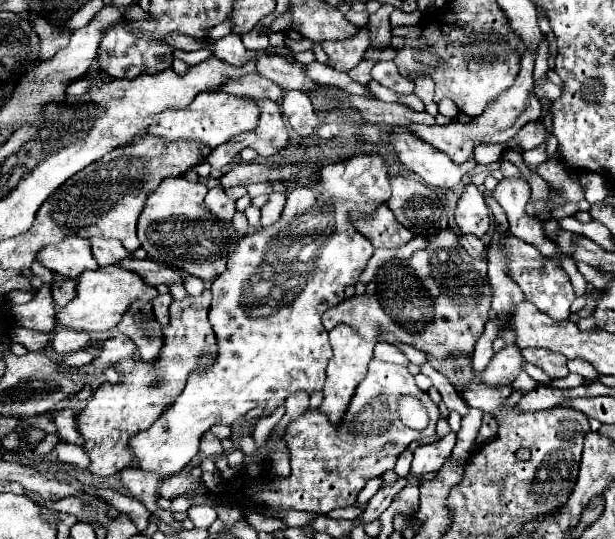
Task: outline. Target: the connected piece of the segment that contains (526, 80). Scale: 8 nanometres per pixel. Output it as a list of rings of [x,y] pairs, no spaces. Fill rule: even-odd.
[[[527,51],[521,59],[521,71],[519,71],[515,83],[507,91],[503,91],[503,95],[499,95],[499,99],[493,99],[491,107],[487,107],[487,111],[483,111],[483,115],[471,119],[469,123],[455,121],[445,127],[441,127],[441,125],[435,125],[435,127],[411,125],[413,133],[417,137],[421,137],[423,141],[427,141],[429,145],[437,147],[439,151],[447,153],[451,157],[451,161],[455,161],[457,165],[473,159],[473,151],[475,151],[477,143],[505,143],[505,141],[513,139],[525,123],[541,119],[541,103],[533,93],[533,63],[535,63],[535,53]]]

